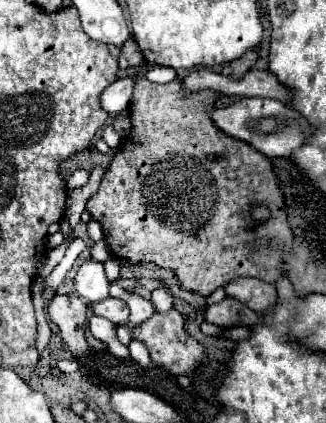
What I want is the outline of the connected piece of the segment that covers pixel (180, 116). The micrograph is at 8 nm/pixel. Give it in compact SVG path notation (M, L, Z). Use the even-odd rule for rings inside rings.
M178 80L170 84L138 82L130 100L132 132L104 172L98 194L86 204L92 218L102 224L104 240L116 258L126 258L134 264L154 262L160 268L172 268L186 290L202 296L212 294L216 288L240 276L260 278L270 284L276 282L292 244L282 194L270 160L246 142L224 134L214 124L210 116L218 98L222 98L222 94L214 90L202 90L188 98L180 96ZM258 204L266 206L270 216L248 230L248 220Z

